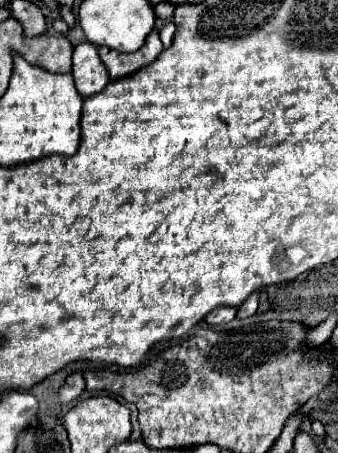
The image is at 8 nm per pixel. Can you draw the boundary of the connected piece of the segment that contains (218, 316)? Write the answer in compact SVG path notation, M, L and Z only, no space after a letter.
M219 306L215 310L211 310L207 316L205 316L205 322L209 326L219 326L219 324L225 324L225 322L231 322L235 318L235 308L231 306Z

